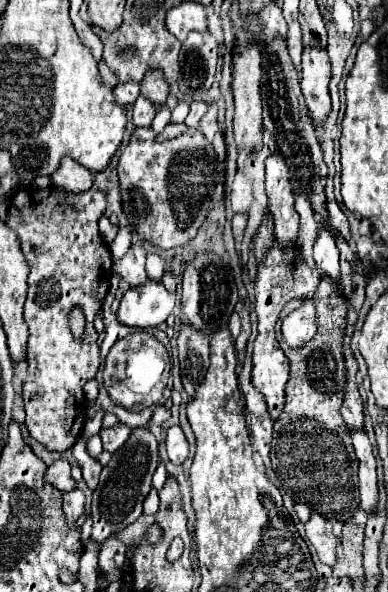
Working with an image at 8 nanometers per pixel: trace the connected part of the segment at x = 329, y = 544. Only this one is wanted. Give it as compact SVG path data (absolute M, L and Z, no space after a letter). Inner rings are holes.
M312 512L310 520L304 524L306 528L306 536L312 542L312 546L316 548L318 558L328 564L334 566L336 562L336 546L338 546L338 538L332 532L332 522L326 520L324 516Z

